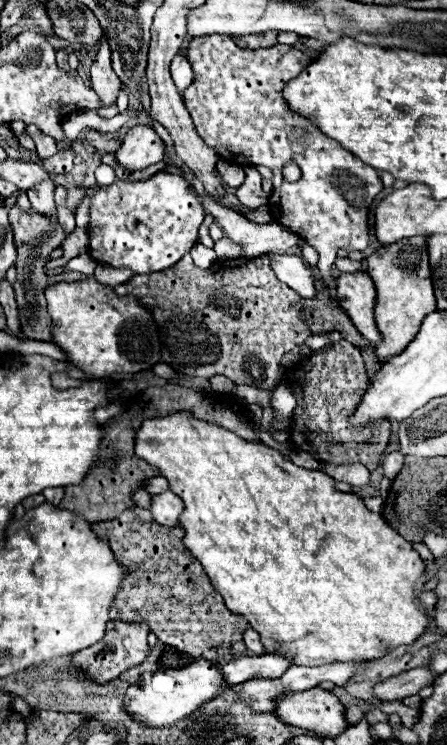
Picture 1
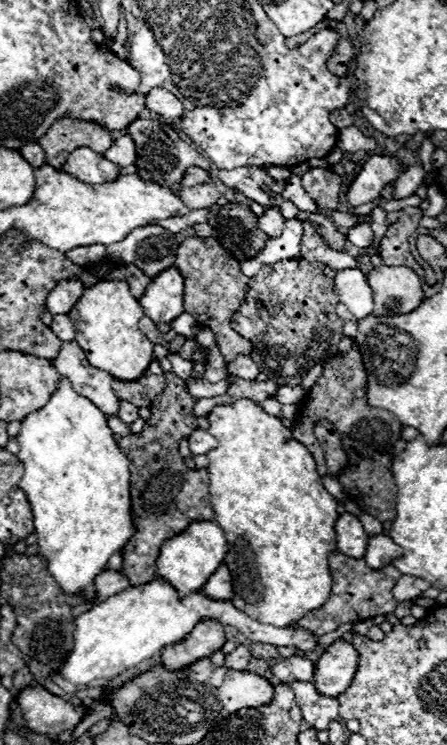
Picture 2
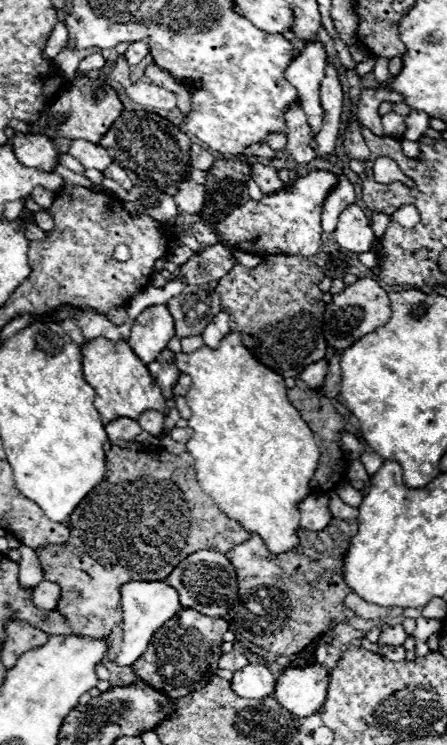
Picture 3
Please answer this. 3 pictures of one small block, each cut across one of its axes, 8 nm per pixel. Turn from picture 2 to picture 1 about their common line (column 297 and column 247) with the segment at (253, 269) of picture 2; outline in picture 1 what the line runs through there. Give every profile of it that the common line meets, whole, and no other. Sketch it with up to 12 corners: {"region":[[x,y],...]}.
{"region":[[204,192],[204,208],[246,258],[284,254],[298,236],[282,224],[256,224],[218,206]]}

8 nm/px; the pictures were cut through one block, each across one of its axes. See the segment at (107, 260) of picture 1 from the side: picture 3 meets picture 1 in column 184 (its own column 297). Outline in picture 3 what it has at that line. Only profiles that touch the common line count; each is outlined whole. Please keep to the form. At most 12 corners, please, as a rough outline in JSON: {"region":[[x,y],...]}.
{"region":[[336,174],[248,200],[216,228],[260,256],[316,256]]}

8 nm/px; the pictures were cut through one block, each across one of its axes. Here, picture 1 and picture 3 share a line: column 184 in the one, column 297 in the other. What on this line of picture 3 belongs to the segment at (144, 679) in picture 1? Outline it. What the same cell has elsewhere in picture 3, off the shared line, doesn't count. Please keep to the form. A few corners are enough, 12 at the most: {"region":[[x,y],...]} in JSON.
{"region":[[288,668],[272,696],[296,718],[322,708],[330,674]]}

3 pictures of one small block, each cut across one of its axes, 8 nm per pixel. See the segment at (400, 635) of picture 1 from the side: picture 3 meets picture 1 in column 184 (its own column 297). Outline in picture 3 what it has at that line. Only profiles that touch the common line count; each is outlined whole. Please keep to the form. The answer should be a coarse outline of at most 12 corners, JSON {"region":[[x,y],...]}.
{"region":[[230,332],[176,354],[202,490],[300,544],[314,434]]}

